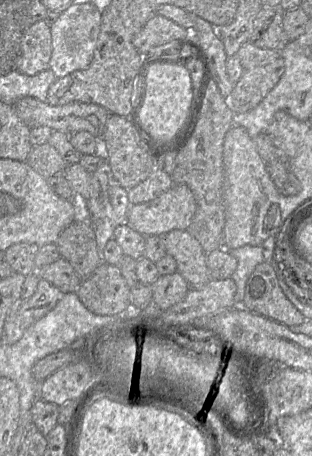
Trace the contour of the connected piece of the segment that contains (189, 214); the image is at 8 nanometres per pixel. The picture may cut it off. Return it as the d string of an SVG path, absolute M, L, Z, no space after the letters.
M175 184L170 190L152 201L131 205L127 223L144 236L164 236L172 230L187 230L196 212L196 201L192 191L184 184Z

